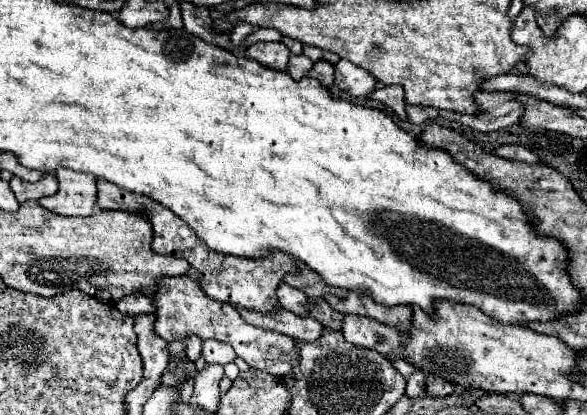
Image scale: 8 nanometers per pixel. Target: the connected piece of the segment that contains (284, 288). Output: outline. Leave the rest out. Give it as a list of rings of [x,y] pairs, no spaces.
[[[280,285],[278,287],[278,301],[282,301],[282,307],[286,311],[292,311],[300,317],[308,317],[310,315],[310,307],[308,307],[308,299],[306,295],[302,295],[302,291],[290,287],[290,285]]]

